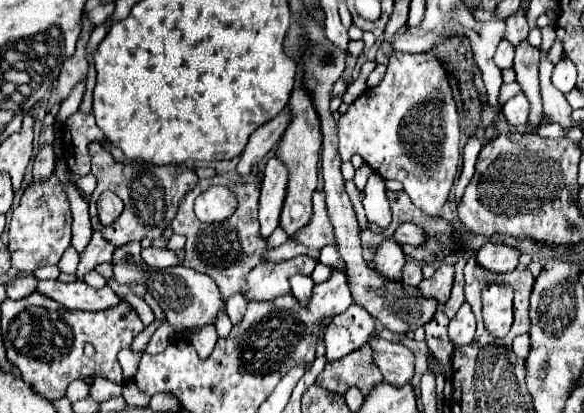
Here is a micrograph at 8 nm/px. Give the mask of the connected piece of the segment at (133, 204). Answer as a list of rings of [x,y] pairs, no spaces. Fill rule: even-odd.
[[[98,141],[90,143],[88,151],[92,157],[92,175],[98,181],[92,197],[88,199],[92,231],[102,231],[104,239],[110,239],[110,243],[116,243],[118,247],[130,241],[142,241],[144,237],[148,237],[150,241],[160,239],[164,229],[170,227],[178,211],[178,203],[184,199],[186,191],[192,191],[198,183],[198,177],[190,165],[158,167],[158,165],[146,165],[146,163],[116,163]],[[106,189],[114,191],[124,201],[122,215],[110,227],[104,227],[98,221],[98,213],[96,213],[96,199]]]

